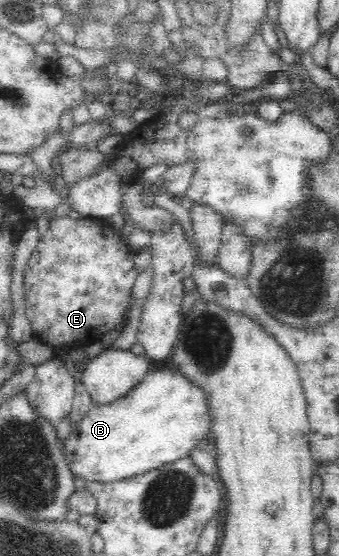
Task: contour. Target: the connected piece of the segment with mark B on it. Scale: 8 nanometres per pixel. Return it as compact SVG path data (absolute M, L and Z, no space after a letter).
M161 368L149 372L133 390L121 398L108 403L92 402L89 412L77 424L71 425L62 452L75 477L79 476L87 483L119 482L184 458L209 430L209 415L203 391L189 383L176 369Z

